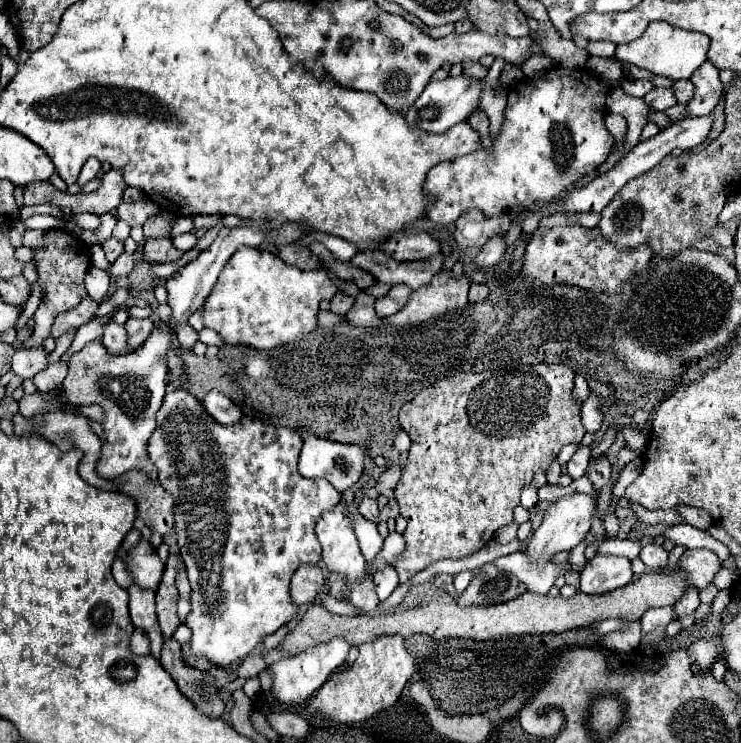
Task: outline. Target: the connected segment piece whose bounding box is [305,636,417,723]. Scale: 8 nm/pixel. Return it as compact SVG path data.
M379 636L373 642L359 646L357 662L345 672L331 674L331 678L305 702L305 710L342 723L366 720L397 702L415 672L415 664L417 660L405 650L405 638Z

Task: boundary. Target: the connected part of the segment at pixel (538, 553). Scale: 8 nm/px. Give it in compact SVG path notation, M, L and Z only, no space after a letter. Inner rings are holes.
M571 494L553 502L543 516L541 526L535 530L531 542L527 544L527 556L535 562L549 562L549 558L561 550L573 550L589 532L593 522L593 510L597 500L589 494Z

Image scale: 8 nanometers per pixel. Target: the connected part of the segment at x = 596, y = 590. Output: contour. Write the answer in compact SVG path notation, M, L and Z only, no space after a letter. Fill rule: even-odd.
M597 554L581 570L579 590L585 594L605 594L633 580L631 560L623 556Z

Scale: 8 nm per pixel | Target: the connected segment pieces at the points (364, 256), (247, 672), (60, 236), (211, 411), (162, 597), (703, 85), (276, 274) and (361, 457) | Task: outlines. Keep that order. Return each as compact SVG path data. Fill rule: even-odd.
M365 250L357 252L351 258L351 264L357 264L359 268L365 268L373 276L377 276L379 282L385 284L407 284L413 290L429 284L429 280L443 268L445 256L429 256L425 260L413 260L413 262L397 262L389 254L379 252L379 250Z
M249 654L241 666L235 670L235 676L237 678L253 678L257 676L261 670L265 668L265 660L259 656L259 654Z
M49 230L45 232L45 238L43 238L43 250L35 252L33 260L39 266L39 284L43 286L43 298L33 316L35 318L33 336L25 342L25 348L39 348L41 342L49 336L55 316L75 308L87 296L83 278L89 268L89 246L65 230Z
M209 392L201 400L205 412L217 422L217 424L235 424L241 418L241 410L221 392Z
M169 556L167 564L165 564L165 574L163 580L157 588L157 618L163 630L163 636L173 636L173 632L177 630L177 626L181 624L179 616L177 616L177 588L175 588L175 572L177 572L177 556Z
M705 62L695 76L691 78L695 86L695 96L687 104L685 114L679 120L685 118L695 118L695 116L709 116L719 98L723 96L723 84L719 80L720 70L713 66L711 62Z
M239 248L205 300L203 322L215 330L225 344L271 350L309 334L317 326L319 302L333 298L335 292L337 288L325 270L299 270L297 266L285 264L273 252Z
M317 436L303 442L299 456L299 472L305 478L325 478L339 492L353 486L365 464L365 454L353 444L333 444L331 440L317 440Z

